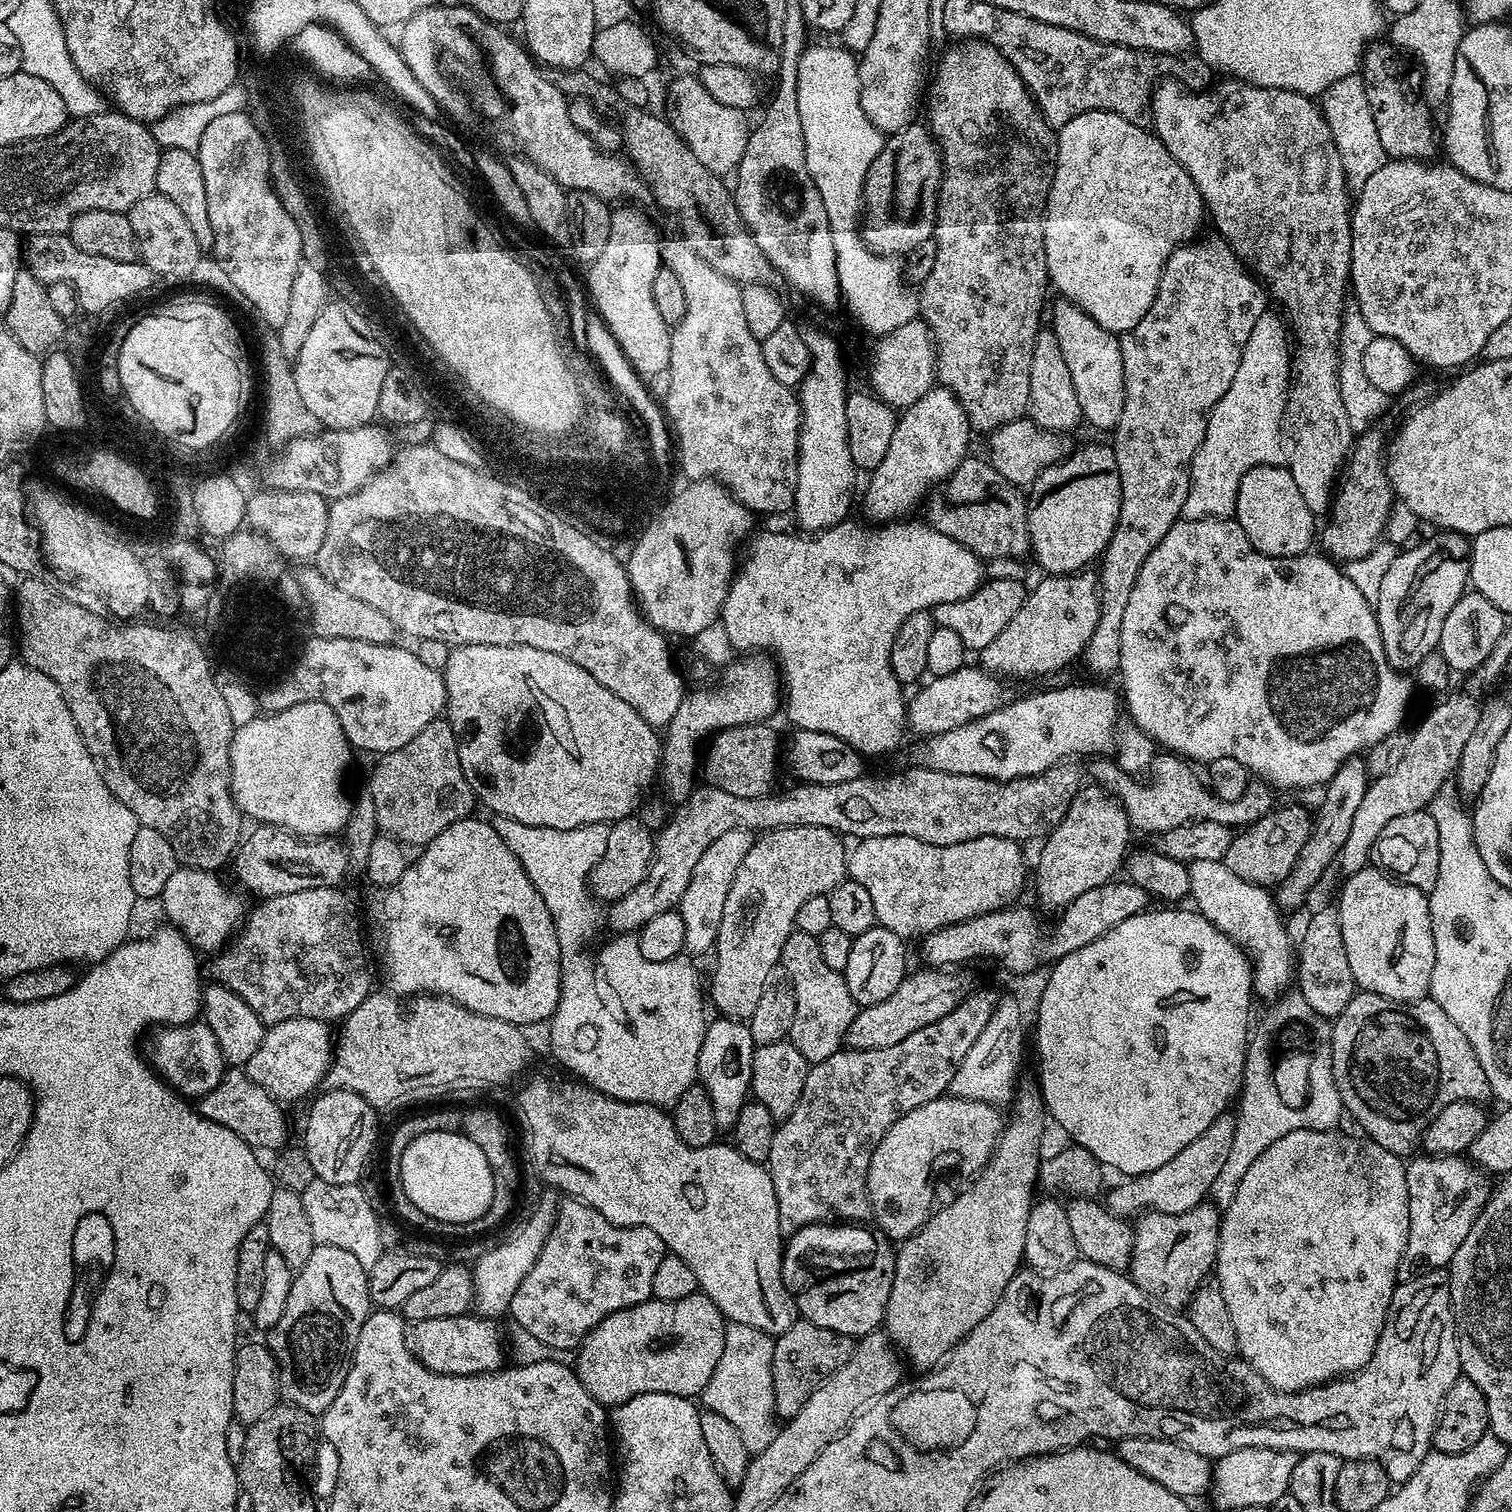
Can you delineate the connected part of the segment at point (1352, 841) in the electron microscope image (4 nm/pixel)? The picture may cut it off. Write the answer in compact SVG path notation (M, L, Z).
M1489 658L1473 672L1467 673L1463 677L1464 689L1445 695L1441 699L1445 700L1437 708L1429 710L1428 717L1417 726L1416 733L1413 731L1409 735L1406 754L1398 761L1398 766L1394 766L1394 770L1390 770L1387 776L1375 777L1369 783L1362 803L1354 813L1350 834L1335 859L1345 877L1369 867L1378 834L1382 834L1385 826L1394 822L1394 818L1402 818L1402 814L1425 811L1433 798L1447 785L1444 783L1453 779L1462 749L1466 747L1470 734L1474 734L1474 726L1478 726L1482 697L1485 695L1483 692L1504 675L1505 671L1500 669L1500 664Z

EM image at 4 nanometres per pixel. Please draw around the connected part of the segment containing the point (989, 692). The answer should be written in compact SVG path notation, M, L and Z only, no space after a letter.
M965 666L949 676L938 676L927 681L929 684L909 699L906 704L906 724L920 738L937 736L946 730L954 730L971 720L982 718L1005 703L1004 688L999 679L979 666Z

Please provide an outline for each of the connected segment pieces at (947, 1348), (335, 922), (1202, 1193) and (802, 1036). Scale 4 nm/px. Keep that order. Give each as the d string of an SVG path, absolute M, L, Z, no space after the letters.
M1028 1084L1015 1093L1010 1109L1016 1117L1005 1123L996 1139L996 1148L988 1165L971 1181L972 1188L956 1196L945 1208L937 1207L910 1239L895 1249L896 1269L890 1286L883 1327L889 1340L919 1370L931 1370L951 1353L964 1337L994 1310L1006 1286L1021 1271L1026 1250L1026 1224L1034 1203L1032 1191L1037 1191L1040 1179L1040 1139L1044 1136L1046 1109L1039 1087Z
M340 886L307 888L294 890L294 894L278 894L261 899L257 903L260 905L247 913L231 943L211 957L211 979L241 996L265 1026L286 1022L290 1018L343 1021L373 991L374 964L368 961L369 945L358 904L342 889Z
M1231 1111L1222 1113L1214 1118L1214 1122L1206 1130L1202 1130L1202 1134L1198 1134L1198 1138L1194 1138L1194 1142L1190 1142L1190 1146L1178 1150L1176 1157L1166 1162L1166 1166L1158 1166L1158 1170L1148 1173L1147 1176L1121 1179L1121 1184L1106 1199L1106 1207L1116 1216L1132 1218L1145 1210L1182 1214L1205 1203L1214 1186L1214 1178L1218 1178L1218 1173L1230 1154L1235 1129L1235 1115Z
M793 930L790 938L786 938L786 946L782 946L780 964L794 986L794 1026L790 1026L788 1031L790 1043L798 1050L798 1054L802 1054L802 1058L808 1060L809 1065L817 1064L845 1047L850 1022L854 1022L858 1005L846 986L844 974L838 970L830 970L830 966L822 962L822 950L818 950L817 937Z

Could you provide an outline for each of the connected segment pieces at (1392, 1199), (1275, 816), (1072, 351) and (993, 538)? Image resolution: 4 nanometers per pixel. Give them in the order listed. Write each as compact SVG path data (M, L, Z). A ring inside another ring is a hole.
M1294 1130L1294 1134L1278 1138L1278 1142L1267 1148L1252 1163L1250 1170L1246 1170L1242 1182L1238 1182L1234 1202L1222 1209L1214 1280L1222 1290L1222 1298L1226 1298L1226 1310L1230 1310L1230 1322L1234 1322L1234 1334L1238 1334L1236 1346L1239 1355L1278 1392L1295 1394L1308 1388L1317 1388L1319 1384L1347 1377L1370 1362L1388 1317L1392 1295L1398 1283L1396 1275L1404 1264L1404 1251L1410 1230L1405 1161L1363 1135L1347 1136L1340 1131Z
M1296 802L1291 804L1289 808L1273 807L1271 812L1258 818L1258 822L1241 827L1233 835L1223 862L1238 878L1257 884L1259 888L1271 889L1290 874L1298 862L1298 854L1302 854L1302 846L1306 846L1310 838L1313 822L1309 809Z
M1057 299L1057 304L1050 308L1050 316L1052 312L1052 324L1050 331L1054 334L1054 338L1058 338L1058 347L1062 349L1062 354L1066 358L1066 366L1070 366L1070 382L1074 382L1074 394L1078 394L1078 406L1083 423L1089 424L1092 428L1108 428L1115 430L1118 422L1122 418L1122 406L1124 405L1124 371L1122 370L1122 350L1120 349L1120 336L1117 333L1106 330L1102 326L1098 326L1098 322L1094 322L1094 318L1090 318L1088 314L1083 312L1078 306L1074 306L1069 300Z
M964 459L958 470L954 470L954 474L943 481L942 487L927 497L927 523L985 561L1027 557L1032 543L1028 533L1025 493L1020 493L1023 491L1017 485L1002 478L1002 474L998 474L998 470L994 470L987 459L972 459Z

